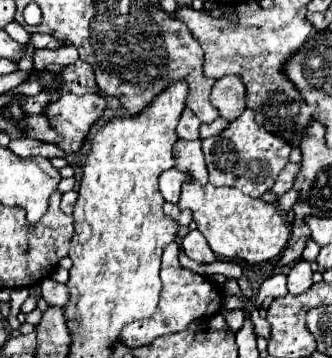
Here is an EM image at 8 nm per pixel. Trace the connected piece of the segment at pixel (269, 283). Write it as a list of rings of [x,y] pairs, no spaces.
[[[274,274],[274,276],[270,276],[262,282],[255,298],[255,307],[260,309],[264,298],[268,298],[268,296],[270,298],[280,298],[280,296],[286,296],[286,294],[288,294],[286,276],[284,274]]]

